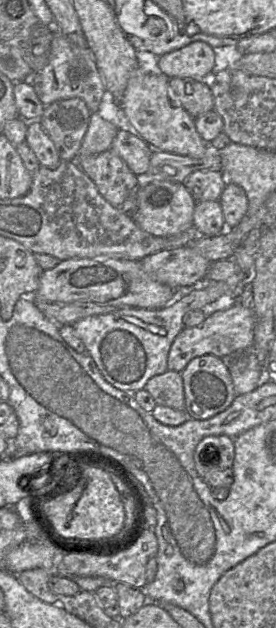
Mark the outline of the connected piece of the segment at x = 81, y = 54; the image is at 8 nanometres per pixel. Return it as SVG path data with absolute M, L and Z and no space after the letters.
M59 31L54 32L48 62L42 70L33 75L32 86L45 106L58 100L80 98L86 103L91 113L98 112L106 91L90 49L87 46L74 45Z

